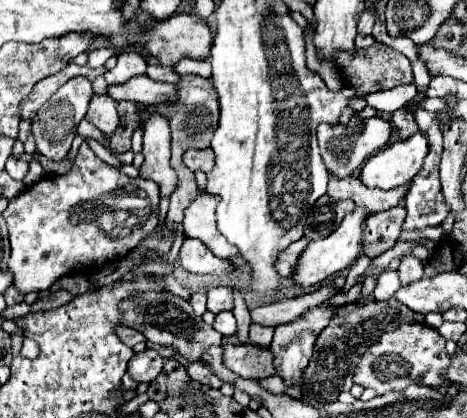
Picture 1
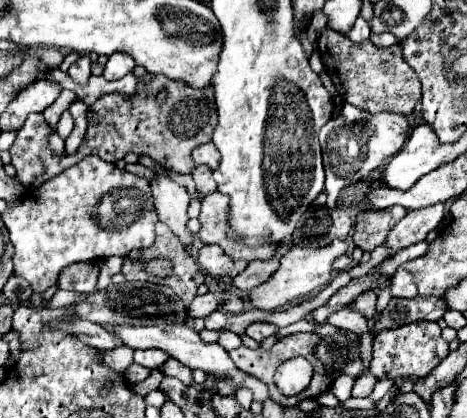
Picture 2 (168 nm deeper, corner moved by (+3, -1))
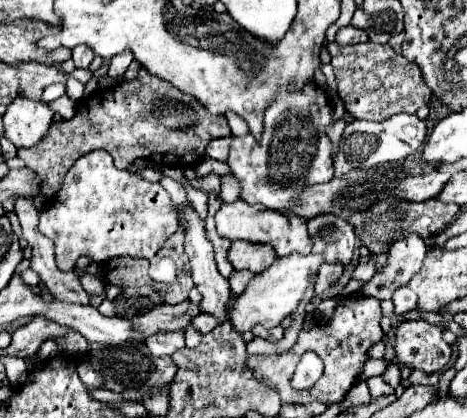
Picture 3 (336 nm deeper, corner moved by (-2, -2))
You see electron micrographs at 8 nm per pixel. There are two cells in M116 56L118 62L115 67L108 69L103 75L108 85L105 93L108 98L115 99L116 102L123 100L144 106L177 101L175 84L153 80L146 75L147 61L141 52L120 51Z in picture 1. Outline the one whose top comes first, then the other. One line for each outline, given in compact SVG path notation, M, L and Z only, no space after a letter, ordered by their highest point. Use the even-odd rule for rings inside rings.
M120 51L116 56L118 62L115 67L103 75L108 86L125 83L130 77L146 74L147 61L141 52Z
M146 74L130 77L125 83L109 85L105 94L116 102L123 100L144 106L177 101L175 84L153 80Z

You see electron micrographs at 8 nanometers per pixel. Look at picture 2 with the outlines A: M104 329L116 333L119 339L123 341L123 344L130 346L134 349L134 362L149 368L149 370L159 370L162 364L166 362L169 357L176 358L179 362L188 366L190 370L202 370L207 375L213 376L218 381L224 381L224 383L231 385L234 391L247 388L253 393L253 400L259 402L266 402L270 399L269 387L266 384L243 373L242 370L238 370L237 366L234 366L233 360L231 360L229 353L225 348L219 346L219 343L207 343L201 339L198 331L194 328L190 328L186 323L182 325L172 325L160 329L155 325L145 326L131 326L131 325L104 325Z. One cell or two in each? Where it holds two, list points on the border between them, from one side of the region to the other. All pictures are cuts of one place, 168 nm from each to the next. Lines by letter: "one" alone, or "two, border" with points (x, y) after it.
A: two, border (134, 350), (137, 348), (157, 348), (162, 349), (169, 356)

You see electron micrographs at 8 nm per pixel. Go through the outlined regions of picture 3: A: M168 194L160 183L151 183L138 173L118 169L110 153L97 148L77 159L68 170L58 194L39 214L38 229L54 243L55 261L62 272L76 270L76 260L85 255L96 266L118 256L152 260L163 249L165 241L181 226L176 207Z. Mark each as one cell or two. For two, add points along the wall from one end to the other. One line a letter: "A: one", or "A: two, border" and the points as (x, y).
A: one

